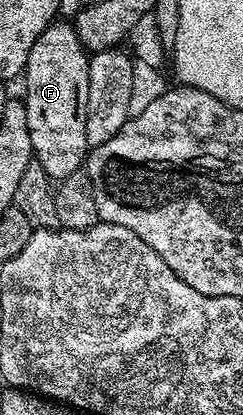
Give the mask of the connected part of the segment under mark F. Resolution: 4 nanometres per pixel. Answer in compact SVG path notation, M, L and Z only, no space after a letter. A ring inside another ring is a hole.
M55 20L50 23L49 28L42 33L36 40L36 44L32 44L32 52L28 52L28 60L26 61L26 69L24 71L24 79L26 78L26 95L24 101L26 111L28 112L28 136L32 136L32 148L36 161L43 166L44 172L51 180L61 180L69 176L72 172L83 169L84 163L88 157L88 147L86 144L86 109L88 108L88 68L90 67L90 59L88 51L82 46L81 40L78 39L77 32L69 21Z

